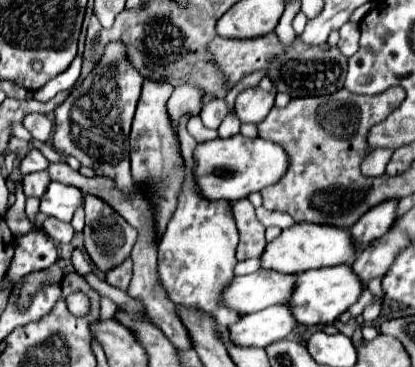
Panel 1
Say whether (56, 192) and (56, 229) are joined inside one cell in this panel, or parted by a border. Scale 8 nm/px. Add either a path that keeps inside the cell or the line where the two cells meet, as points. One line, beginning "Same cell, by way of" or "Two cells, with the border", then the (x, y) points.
Two cells, with the border (48, 216), (60, 219), (64, 222), (71, 222)

